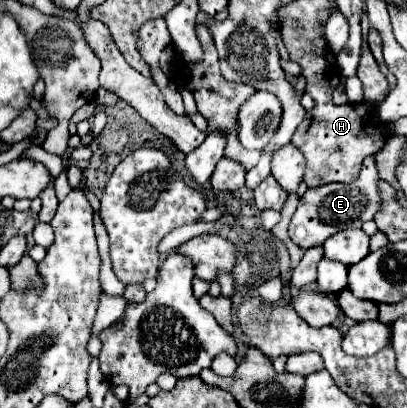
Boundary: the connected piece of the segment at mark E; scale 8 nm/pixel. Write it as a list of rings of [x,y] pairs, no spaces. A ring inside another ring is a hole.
[[[372,156],[365,158],[360,170],[360,176],[350,184],[326,184],[318,188],[308,188],[308,192],[302,196],[298,210],[294,212],[290,220],[288,234],[296,246],[302,250],[308,250],[312,246],[324,244],[326,238],[336,234],[344,228],[360,228],[366,220],[372,220],[382,204],[380,190],[378,190],[378,174],[376,166],[372,162]]]

